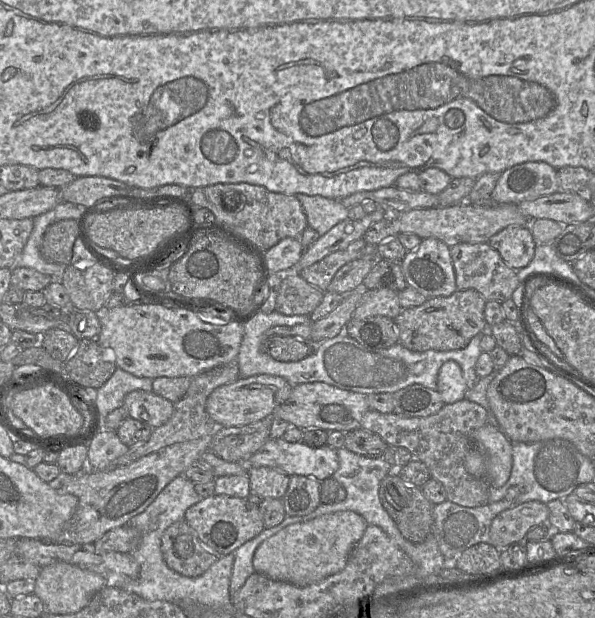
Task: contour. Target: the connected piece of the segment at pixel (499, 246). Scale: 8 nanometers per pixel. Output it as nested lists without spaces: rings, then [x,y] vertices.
[[[529,225],[508,226],[493,235],[487,243],[490,247],[497,250],[507,265],[514,270],[524,268],[531,262],[537,246]]]

